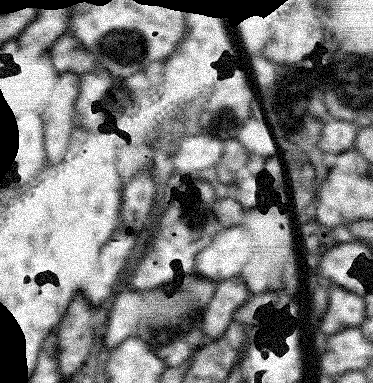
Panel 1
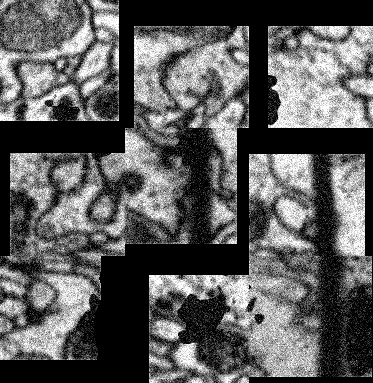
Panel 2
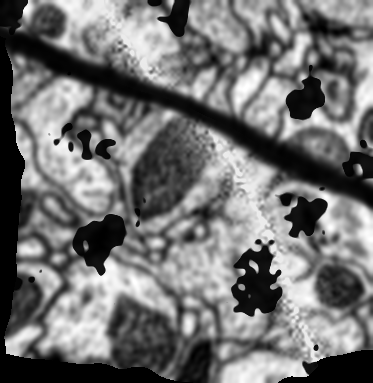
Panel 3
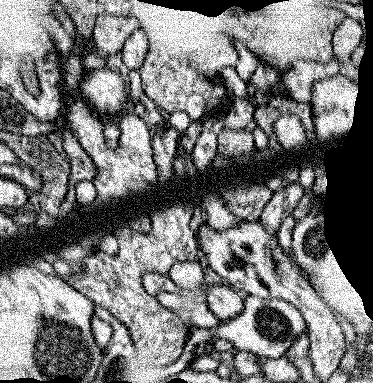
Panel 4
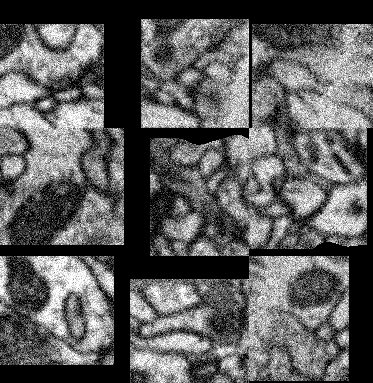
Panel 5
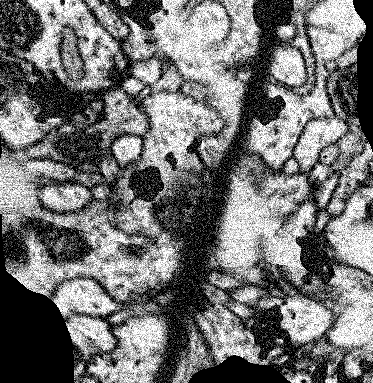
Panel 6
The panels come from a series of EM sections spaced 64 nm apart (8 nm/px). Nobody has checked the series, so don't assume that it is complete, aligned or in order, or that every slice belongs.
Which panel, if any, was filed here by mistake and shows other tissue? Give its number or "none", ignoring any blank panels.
1

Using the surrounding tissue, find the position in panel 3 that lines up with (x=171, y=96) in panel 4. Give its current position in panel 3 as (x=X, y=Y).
(x=216, y=32)

